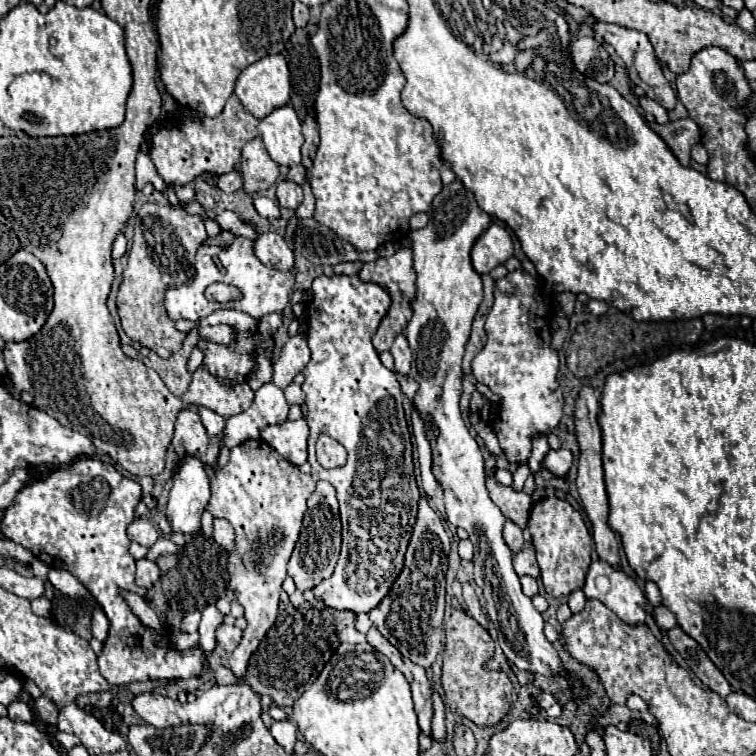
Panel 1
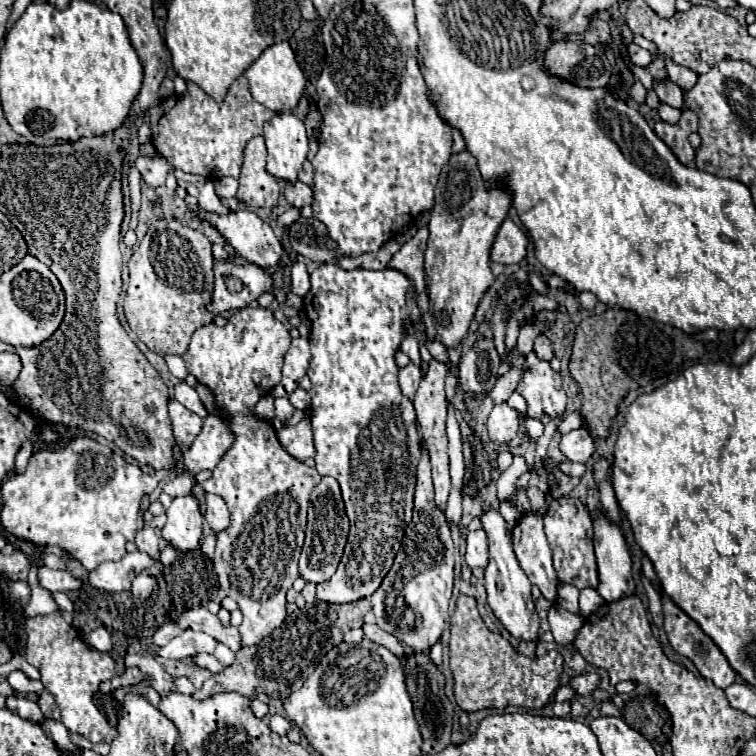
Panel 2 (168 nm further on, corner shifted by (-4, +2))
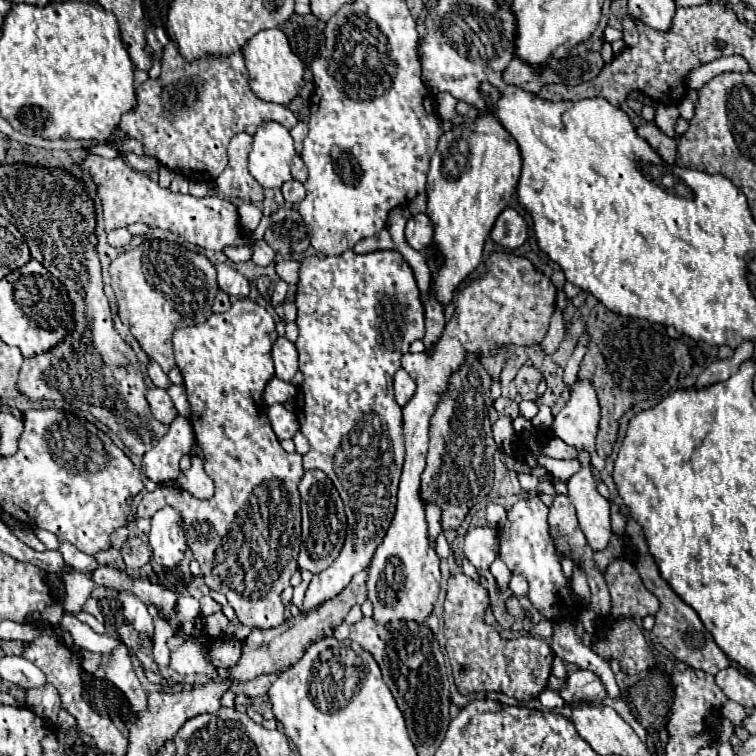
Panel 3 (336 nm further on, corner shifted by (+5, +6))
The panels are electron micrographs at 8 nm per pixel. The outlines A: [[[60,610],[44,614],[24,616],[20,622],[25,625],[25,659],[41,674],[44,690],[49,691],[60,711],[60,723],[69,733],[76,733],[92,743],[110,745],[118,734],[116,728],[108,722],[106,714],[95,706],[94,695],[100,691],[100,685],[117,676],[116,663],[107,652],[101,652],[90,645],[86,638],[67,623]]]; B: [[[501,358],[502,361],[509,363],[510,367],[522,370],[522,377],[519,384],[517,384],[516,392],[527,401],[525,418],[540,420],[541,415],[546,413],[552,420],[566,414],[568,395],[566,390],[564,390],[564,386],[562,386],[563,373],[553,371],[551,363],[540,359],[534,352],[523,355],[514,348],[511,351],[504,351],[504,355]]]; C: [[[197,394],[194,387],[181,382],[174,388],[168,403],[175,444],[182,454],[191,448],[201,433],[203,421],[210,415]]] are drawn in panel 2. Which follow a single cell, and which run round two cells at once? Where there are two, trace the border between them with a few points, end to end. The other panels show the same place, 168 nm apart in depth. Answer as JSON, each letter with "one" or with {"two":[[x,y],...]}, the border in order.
{"A":"one","B":"one","C":{"two":[[172,395],[187,407],[203,420]]}}

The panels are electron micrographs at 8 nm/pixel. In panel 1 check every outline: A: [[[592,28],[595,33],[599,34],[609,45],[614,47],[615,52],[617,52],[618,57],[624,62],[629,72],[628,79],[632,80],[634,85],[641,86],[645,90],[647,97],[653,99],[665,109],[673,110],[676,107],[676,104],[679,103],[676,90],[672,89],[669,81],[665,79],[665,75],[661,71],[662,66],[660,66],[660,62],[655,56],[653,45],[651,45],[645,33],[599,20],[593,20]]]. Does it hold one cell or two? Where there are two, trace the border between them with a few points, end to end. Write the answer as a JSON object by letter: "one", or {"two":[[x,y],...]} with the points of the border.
{"A":"one"}

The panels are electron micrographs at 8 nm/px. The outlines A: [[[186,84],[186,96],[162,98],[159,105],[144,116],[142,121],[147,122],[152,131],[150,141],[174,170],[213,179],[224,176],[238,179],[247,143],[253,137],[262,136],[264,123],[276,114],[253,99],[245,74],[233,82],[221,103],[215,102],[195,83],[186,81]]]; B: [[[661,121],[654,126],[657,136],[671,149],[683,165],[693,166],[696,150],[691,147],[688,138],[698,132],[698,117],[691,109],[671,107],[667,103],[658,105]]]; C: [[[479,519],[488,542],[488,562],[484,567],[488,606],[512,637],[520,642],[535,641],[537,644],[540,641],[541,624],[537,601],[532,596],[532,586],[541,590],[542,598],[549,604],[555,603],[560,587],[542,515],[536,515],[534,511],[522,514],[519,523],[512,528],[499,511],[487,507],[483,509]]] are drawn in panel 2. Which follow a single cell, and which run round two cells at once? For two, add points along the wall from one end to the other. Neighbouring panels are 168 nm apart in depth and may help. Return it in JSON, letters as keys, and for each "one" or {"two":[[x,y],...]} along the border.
{"A":"one","B":{"two":[[682,110],[676,122],[670,123],[661,120]]},"C":{"two":[[512,528],[510,532],[512,550],[520,568],[532,585]]}}

